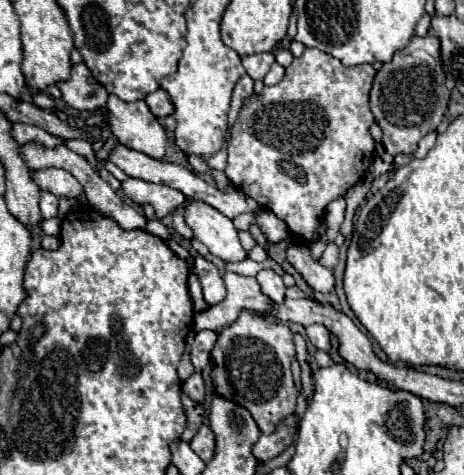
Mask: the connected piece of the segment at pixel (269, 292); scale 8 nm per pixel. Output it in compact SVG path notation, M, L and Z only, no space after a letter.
M260 270L256 274L256 282L258 282L262 294L272 300L272 304L282 304L284 302L286 286L282 284L282 278L274 270Z

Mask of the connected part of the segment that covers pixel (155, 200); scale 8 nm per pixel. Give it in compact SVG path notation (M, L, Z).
M126 178L122 182L122 190L134 204L138 206L150 204L156 210L158 218L168 216L184 202L184 194L180 194L178 190L152 182L140 182L136 178Z

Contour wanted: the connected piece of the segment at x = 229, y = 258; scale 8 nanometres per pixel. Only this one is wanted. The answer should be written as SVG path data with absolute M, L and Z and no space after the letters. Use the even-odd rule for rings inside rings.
M194 200L186 206L186 224L192 228L194 238L210 250L210 254L226 262L242 262L248 258L232 220L206 202Z

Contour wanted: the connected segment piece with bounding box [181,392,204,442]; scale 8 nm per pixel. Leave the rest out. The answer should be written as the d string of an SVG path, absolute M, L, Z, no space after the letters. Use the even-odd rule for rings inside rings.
M181 392L181 399L184 410L186 410L186 418L188 418L188 426L186 426L184 434L182 434L182 440L190 442L194 438L194 434L198 432L198 428L204 424L204 408L198 402L190 400L183 392Z

